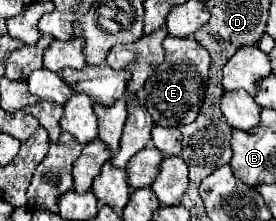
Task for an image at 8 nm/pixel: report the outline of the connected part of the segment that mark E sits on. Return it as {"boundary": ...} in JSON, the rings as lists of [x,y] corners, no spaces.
{"boundary":[[[171,37],[163,41],[165,61],[149,75],[145,81],[145,109],[153,121],[161,127],[179,127],[197,119],[197,113],[203,105],[203,93],[209,77],[211,57],[205,47],[201,47],[193,37]]]}

